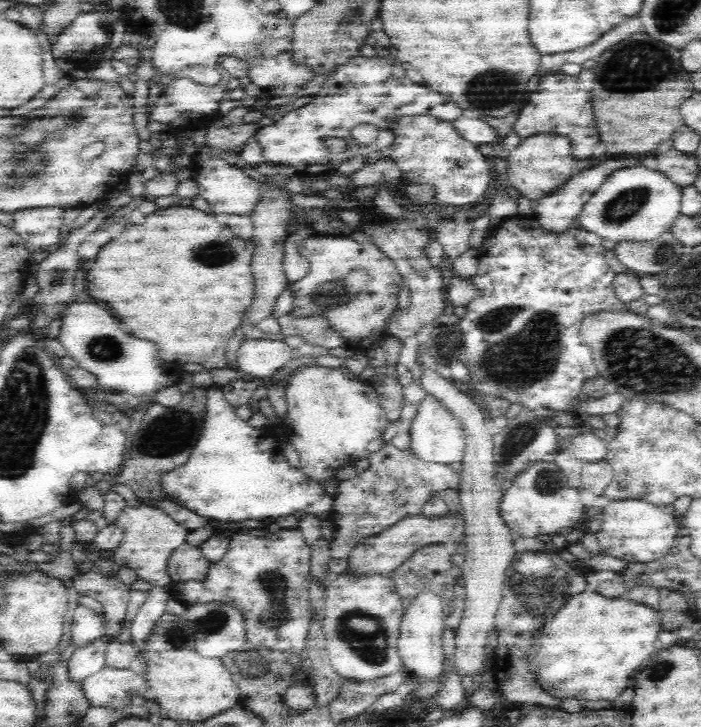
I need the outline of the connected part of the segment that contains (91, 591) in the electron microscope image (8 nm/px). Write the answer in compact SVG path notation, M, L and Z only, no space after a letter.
M80 572L73 580L73 587L80 595L89 596L102 605L107 624L123 623L131 589L116 576Z

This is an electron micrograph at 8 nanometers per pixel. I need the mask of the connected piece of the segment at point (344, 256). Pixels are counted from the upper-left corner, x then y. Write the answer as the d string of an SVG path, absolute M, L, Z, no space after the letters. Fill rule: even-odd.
M315 234L306 239L299 252L304 258L308 258L310 268L307 269L306 276L294 284L291 316L303 319L308 316L325 316L336 333L350 344L370 338L372 330L386 331L390 316L399 304L398 292L402 278L394 268L394 262L384 256L375 244L358 243L349 236ZM353 269L364 269L370 276L370 282L358 294L350 295L340 282Z

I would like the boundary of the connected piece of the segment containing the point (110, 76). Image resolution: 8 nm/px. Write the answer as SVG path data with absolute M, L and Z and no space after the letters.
M108 5L106 12L93 10L81 12L70 25L65 26L51 44L52 56L58 68L62 70L64 76L73 80L80 78L93 78L94 80L103 80L108 84L119 84L120 75L118 75L111 62L114 59L114 52L122 45L122 38L126 34L125 17L120 11L113 9Z

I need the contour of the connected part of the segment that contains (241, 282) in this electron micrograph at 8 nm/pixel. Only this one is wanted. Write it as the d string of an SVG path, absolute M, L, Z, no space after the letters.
M177 204L173 207L165 209L158 209L158 212L154 211L150 213L150 216L146 216L146 222L144 224L132 224L132 226L126 226L126 230L110 240L100 252L98 252L98 258L94 262L94 268L91 268L87 273L86 290L90 296L94 296L96 300L102 300L106 304L110 304L116 314L124 320L124 324L128 326L130 334L136 336L136 338L142 338L142 340L154 340L154 344L158 346L158 352L160 352L160 358L162 360L170 360L176 364L194 363L201 364L205 370L210 368L224 368L226 367L226 351L228 346L228 340L234 336L234 330L239 328L244 318L244 312L248 311L253 304L254 300L254 278L253 278L253 256L256 248L256 243L251 239L244 241L240 237L236 237L236 233L232 232L226 225L221 225L214 217L212 212L196 210L196 208L184 208Z

